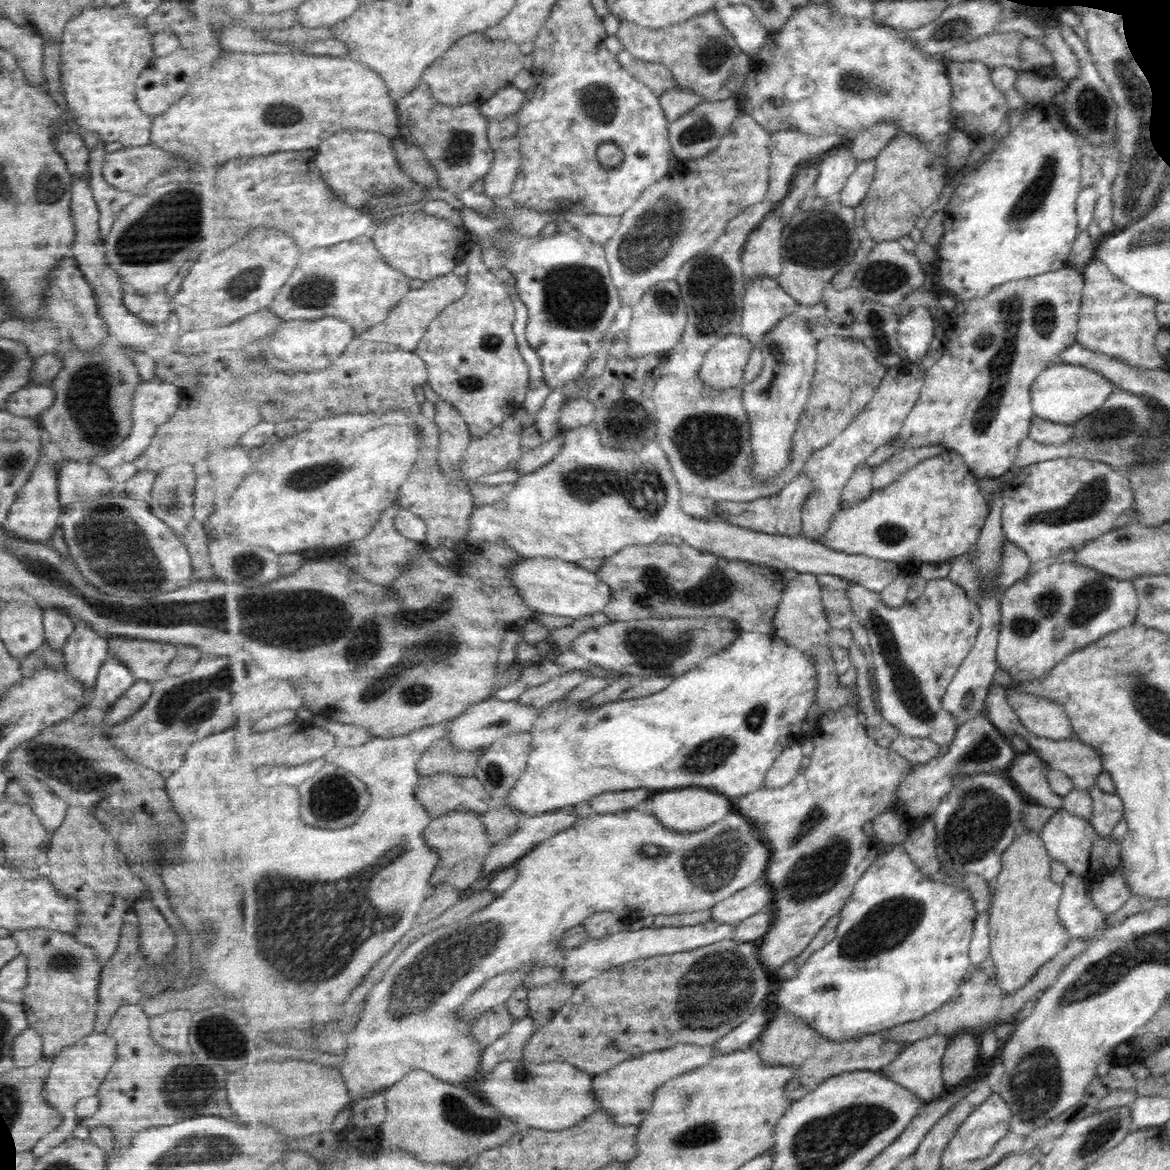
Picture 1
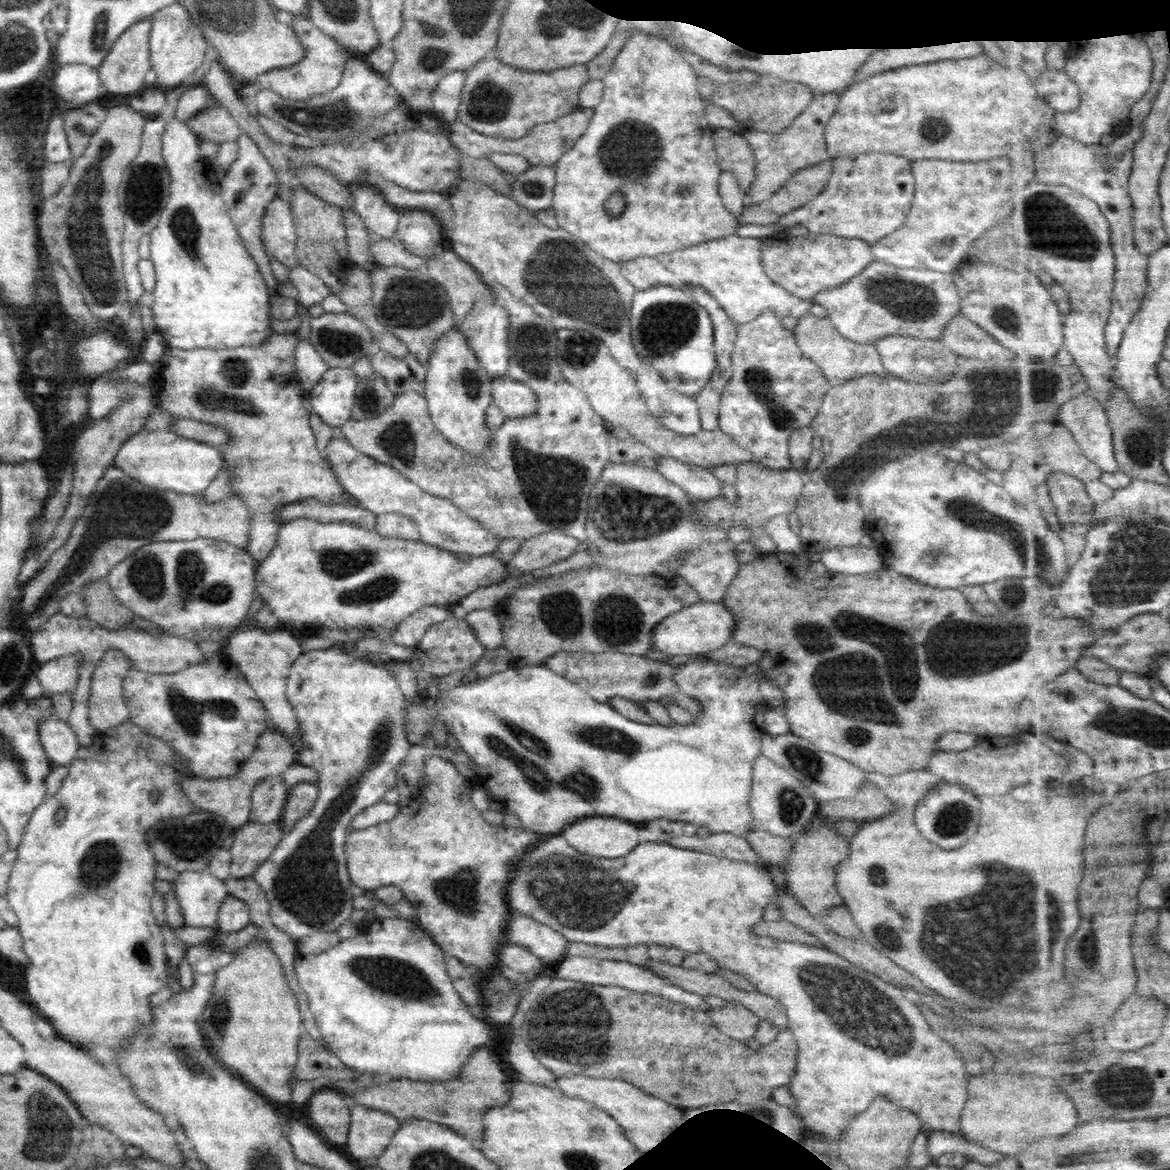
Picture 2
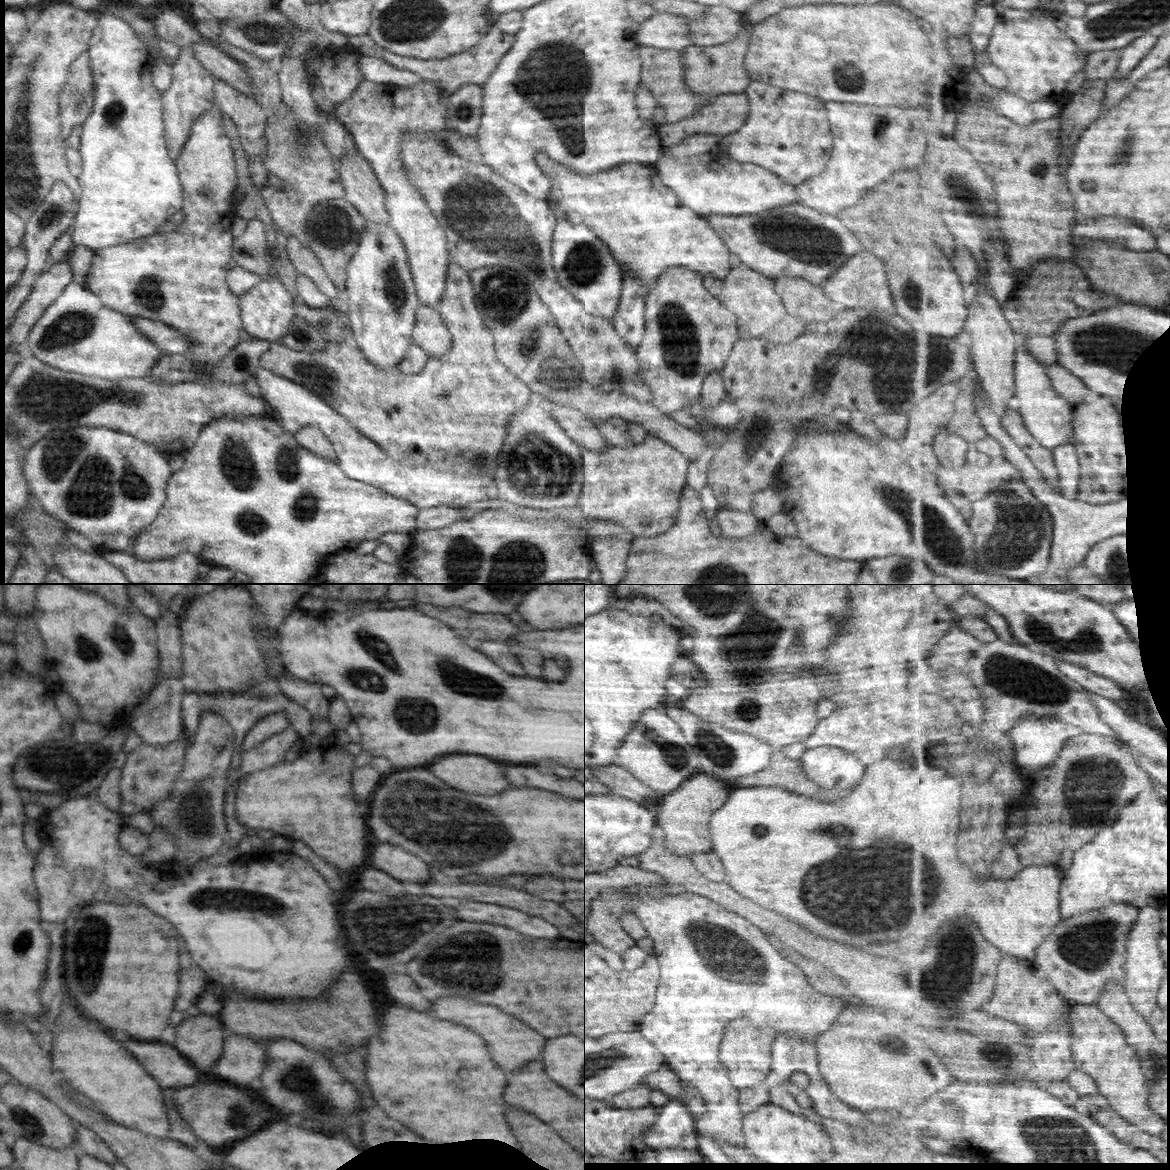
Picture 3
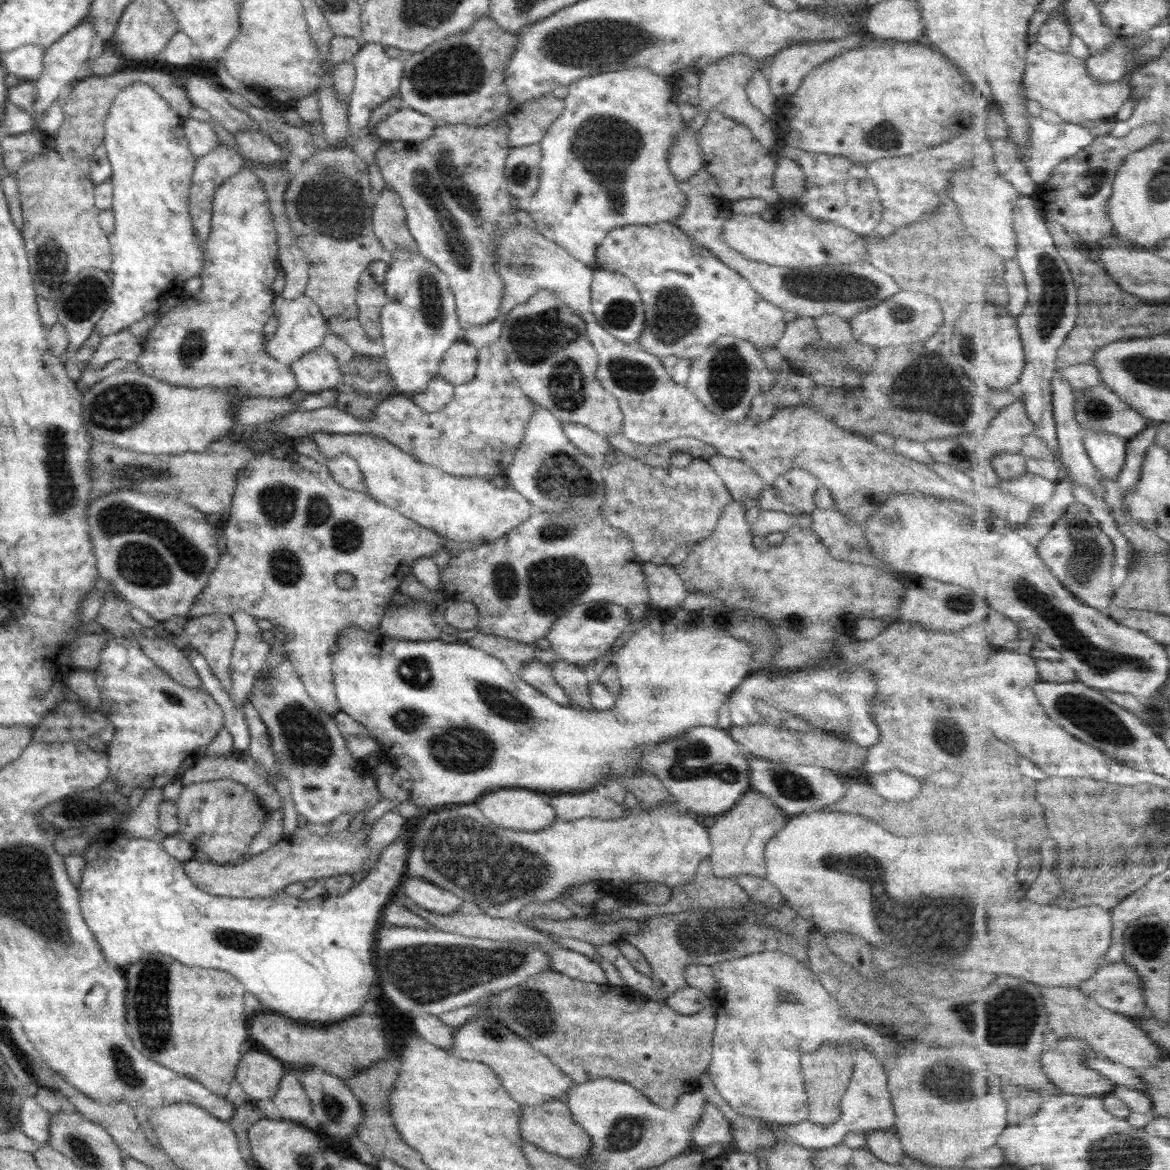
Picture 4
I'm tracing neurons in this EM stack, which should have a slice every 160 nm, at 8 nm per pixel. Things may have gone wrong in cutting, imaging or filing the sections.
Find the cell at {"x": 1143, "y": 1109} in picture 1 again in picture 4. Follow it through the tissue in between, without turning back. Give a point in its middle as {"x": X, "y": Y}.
{"x": 35, "y": 1122}

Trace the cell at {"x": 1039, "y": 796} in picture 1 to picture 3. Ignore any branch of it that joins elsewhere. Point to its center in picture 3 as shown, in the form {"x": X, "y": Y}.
{"x": 149, "y": 775}

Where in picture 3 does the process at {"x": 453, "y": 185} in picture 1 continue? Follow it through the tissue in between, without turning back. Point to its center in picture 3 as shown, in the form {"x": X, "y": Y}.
{"x": 711, "y": 71}

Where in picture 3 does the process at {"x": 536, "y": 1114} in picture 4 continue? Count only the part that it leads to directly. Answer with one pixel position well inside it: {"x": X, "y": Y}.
{"x": 602, "y": 1131}

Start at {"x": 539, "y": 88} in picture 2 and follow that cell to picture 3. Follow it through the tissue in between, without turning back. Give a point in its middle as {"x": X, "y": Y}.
{"x": 430, "y": 17}

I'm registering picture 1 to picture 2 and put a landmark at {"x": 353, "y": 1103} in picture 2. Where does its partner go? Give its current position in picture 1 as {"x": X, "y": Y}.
{"x": 937, "y": 1038}

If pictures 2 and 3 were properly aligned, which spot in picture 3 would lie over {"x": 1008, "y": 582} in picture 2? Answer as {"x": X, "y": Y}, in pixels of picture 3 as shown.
{"x": 896, "y": 553}

